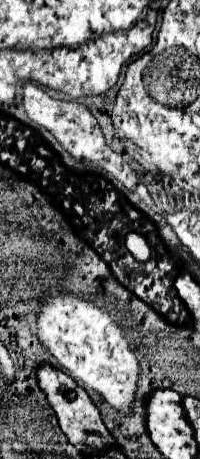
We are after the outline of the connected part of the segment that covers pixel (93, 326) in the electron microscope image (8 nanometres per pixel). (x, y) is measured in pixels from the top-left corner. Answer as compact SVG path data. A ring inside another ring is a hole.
M51 295L37 311L37 339L63 369L85 387L99 393L117 413L133 413L139 381L139 361L123 329L93 301L77 295Z

